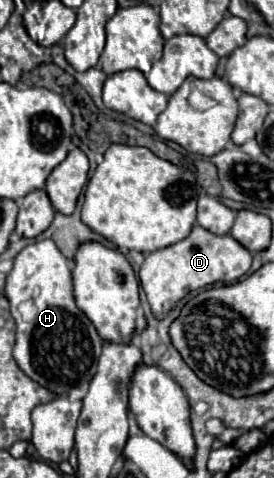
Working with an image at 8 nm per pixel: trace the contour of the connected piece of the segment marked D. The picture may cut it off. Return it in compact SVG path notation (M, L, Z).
M196 224L188 238L146 256L144 264L140 266L140 282L148 296L154 318L164 320L186 294L212 286L216 282L232 284L250 270L250 264L252 254L230 234L216 236Z

